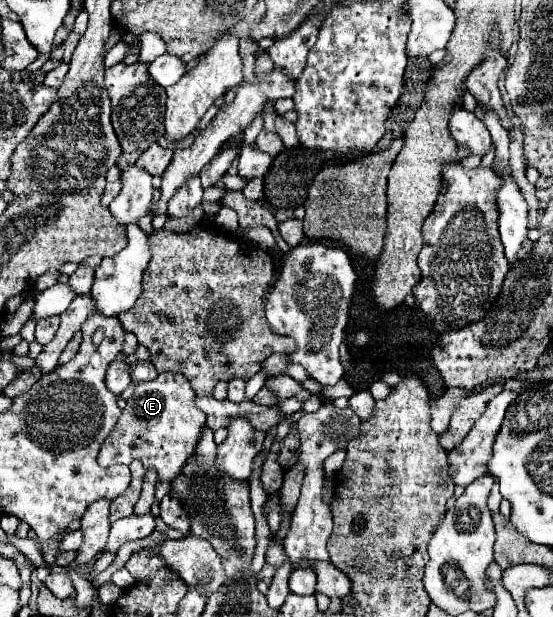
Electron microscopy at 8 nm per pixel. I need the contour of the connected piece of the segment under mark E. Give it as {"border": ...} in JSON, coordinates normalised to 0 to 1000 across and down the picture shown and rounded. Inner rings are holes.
{"border":[[[293,603],[275,619],[246,622],[203,703],[181,726],[177,752],[195,759],[203,752],[231,755],[239,746],[253,746],[260,759],[278,759],[286,765],[289,781],[311,781],[311,771],[325,768],[333,746],[347,739],[347,726],[354,726],[354,713],[362,710],[362,694],[373,690],[373,674],[354,661],[351,645],[354,639],[340,616],[315,603]]]}

